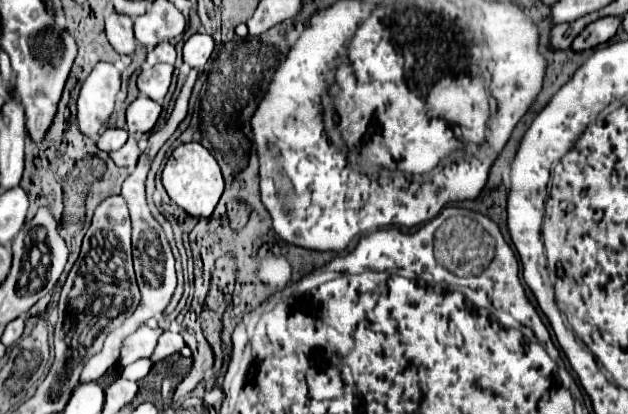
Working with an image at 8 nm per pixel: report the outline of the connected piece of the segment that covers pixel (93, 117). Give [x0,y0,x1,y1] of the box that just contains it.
[77,62,121,136]

